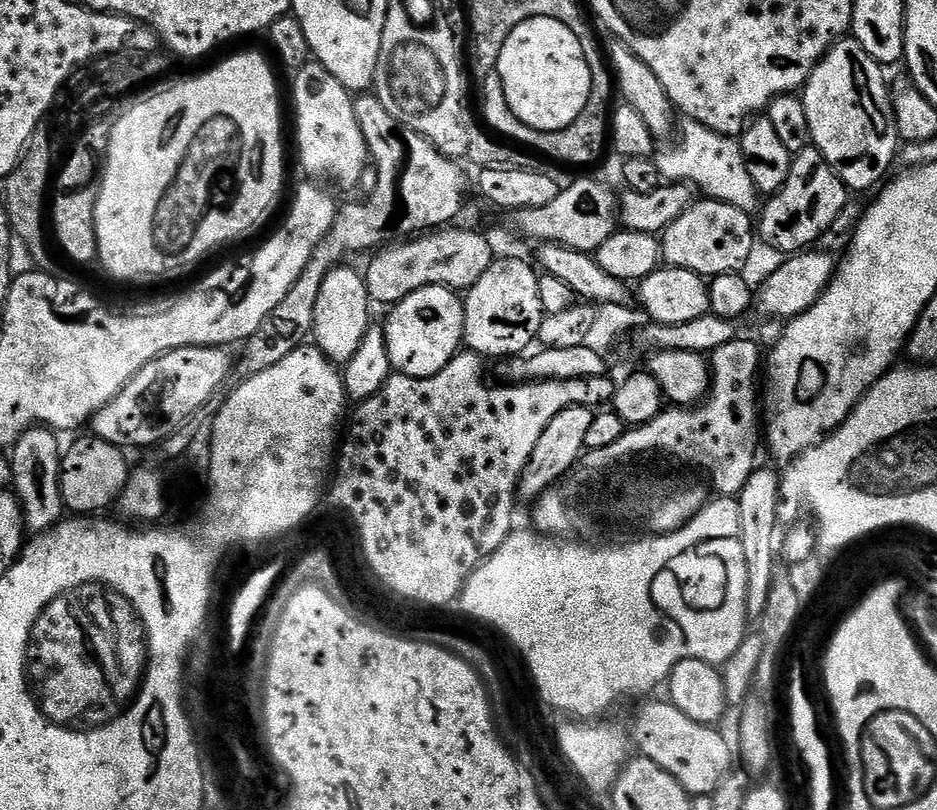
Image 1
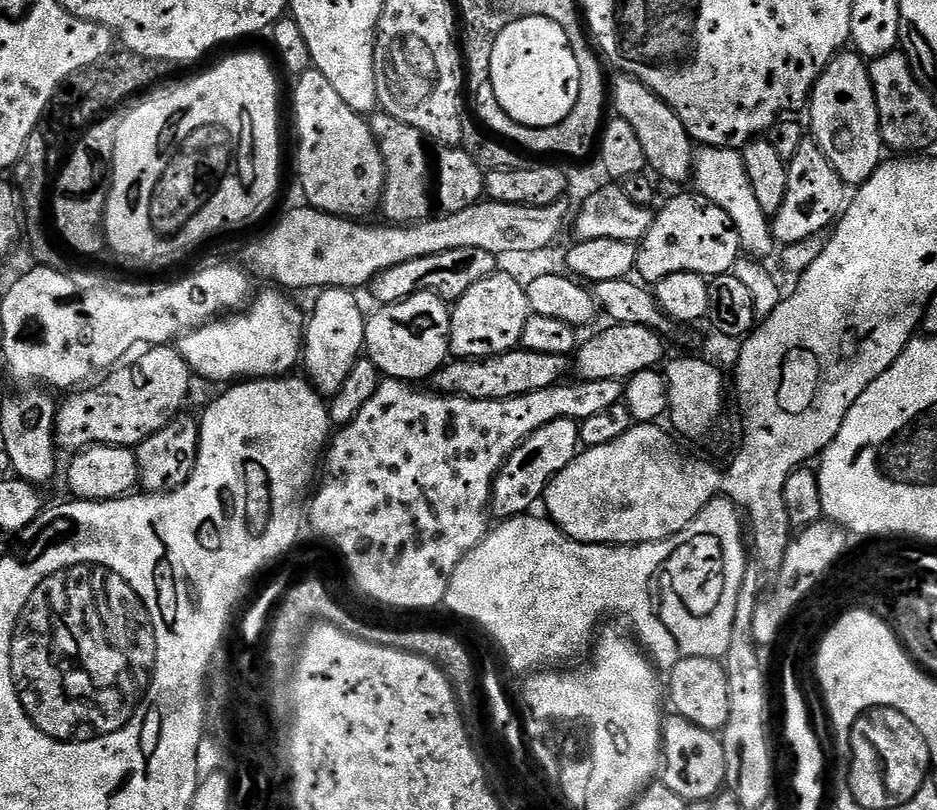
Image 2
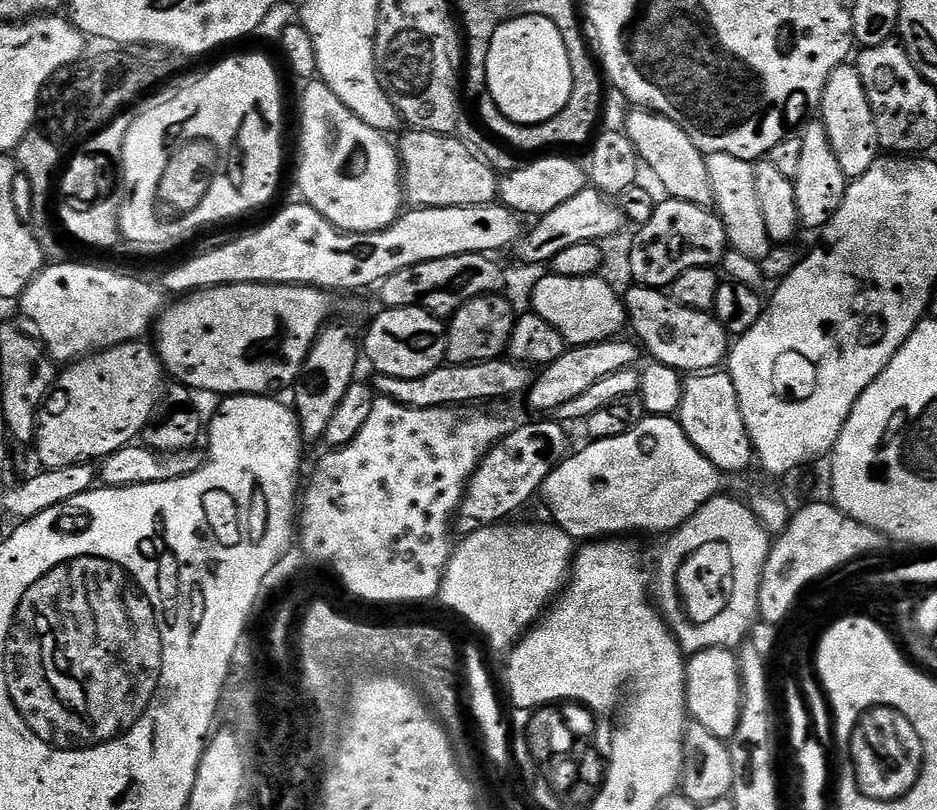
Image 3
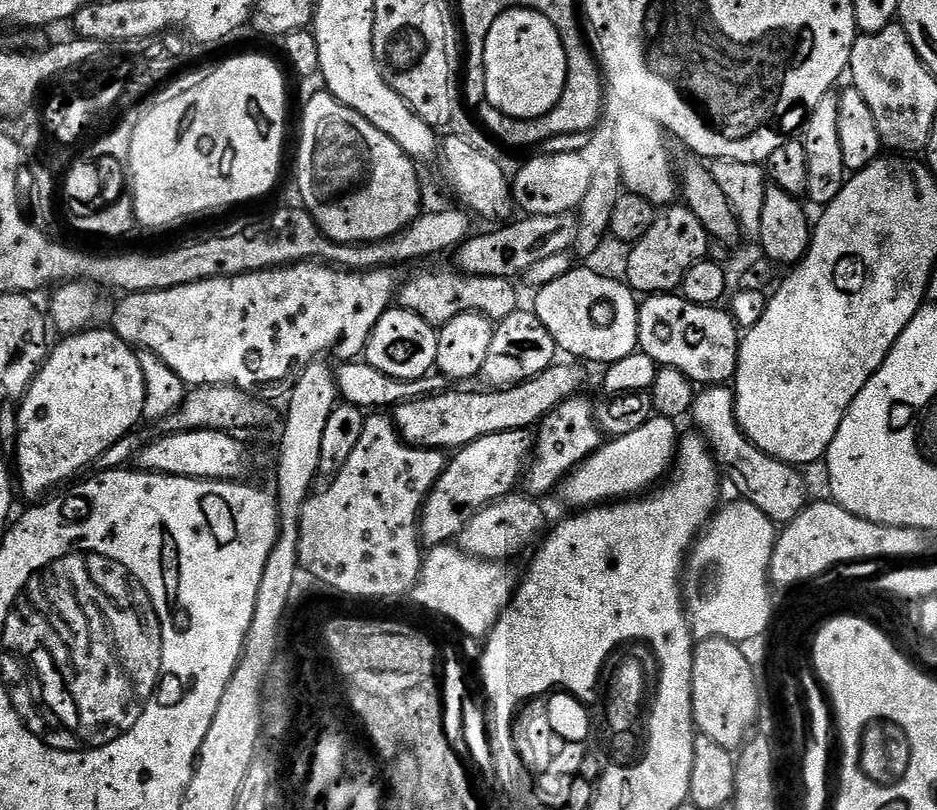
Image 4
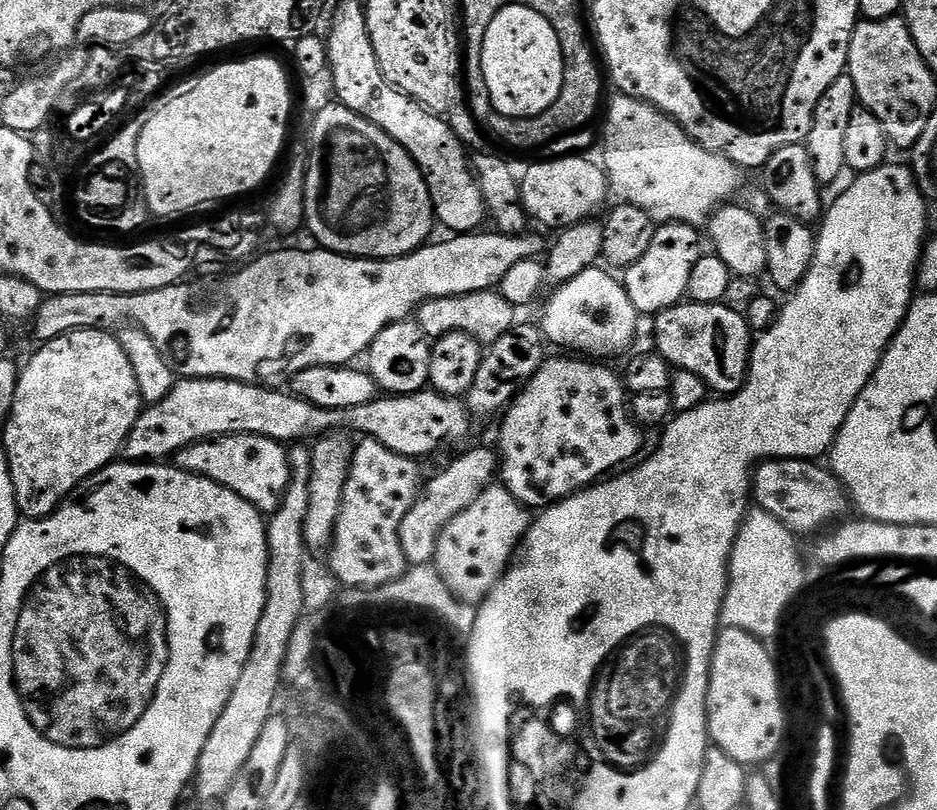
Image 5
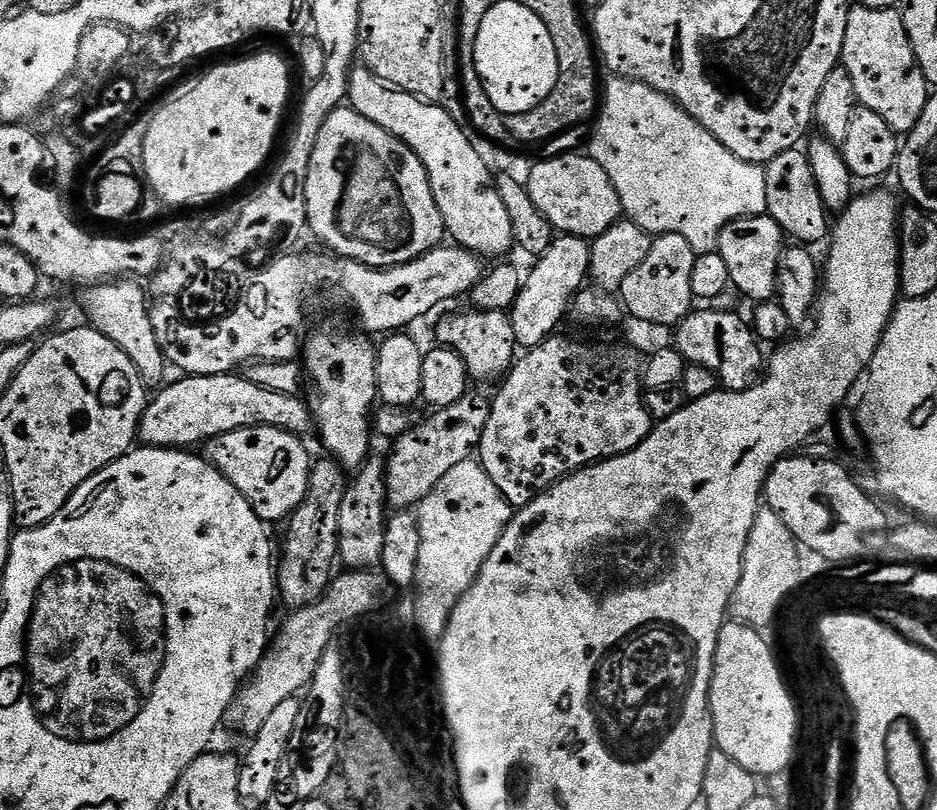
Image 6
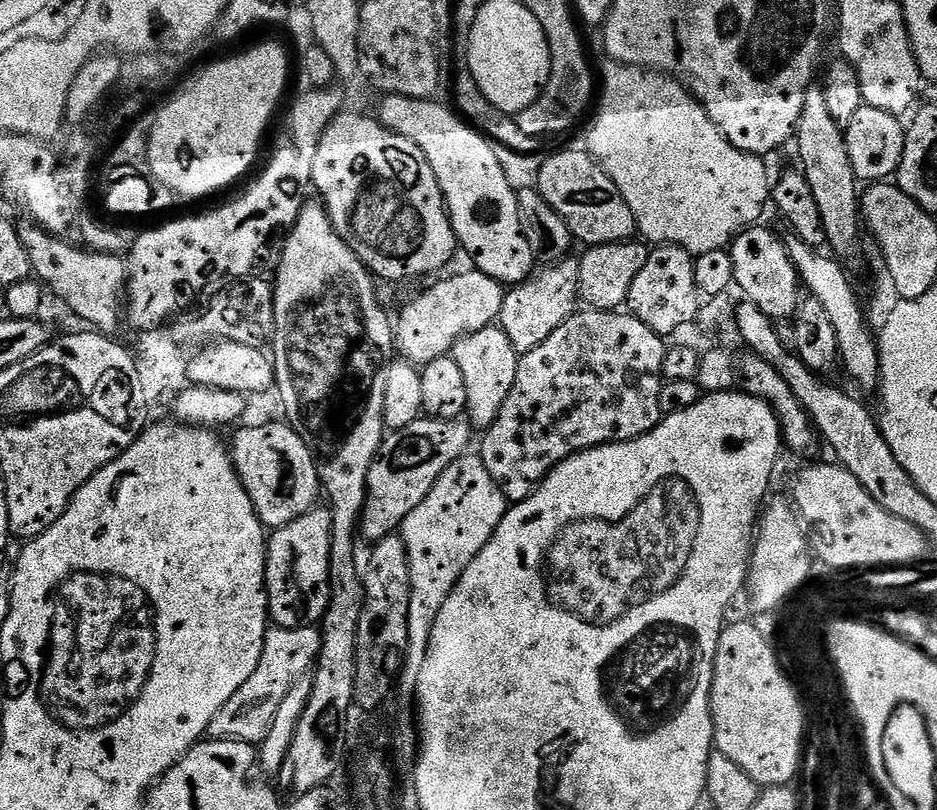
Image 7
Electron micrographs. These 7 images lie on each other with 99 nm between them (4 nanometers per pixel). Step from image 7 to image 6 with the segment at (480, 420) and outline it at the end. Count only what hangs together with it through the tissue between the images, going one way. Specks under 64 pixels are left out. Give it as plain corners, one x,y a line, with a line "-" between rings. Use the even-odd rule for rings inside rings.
507,311
485,312
452,312
436,324
437,345
452,348
466,362
466,370
473,381
496,380
507,373
518,356
518,345
514,338
514,326

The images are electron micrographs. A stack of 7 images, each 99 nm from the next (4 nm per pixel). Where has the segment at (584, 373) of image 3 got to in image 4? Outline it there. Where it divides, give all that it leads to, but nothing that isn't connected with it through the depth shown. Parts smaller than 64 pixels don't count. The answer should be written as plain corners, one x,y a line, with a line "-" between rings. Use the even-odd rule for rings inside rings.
558,362
526,383
508,389
484,392
439,391
426,399
411,400
393,409
393,423
406,443
416,448
459,450
480,437
494,433
523,431
537,425
562,401
577,395
584,384
579,363

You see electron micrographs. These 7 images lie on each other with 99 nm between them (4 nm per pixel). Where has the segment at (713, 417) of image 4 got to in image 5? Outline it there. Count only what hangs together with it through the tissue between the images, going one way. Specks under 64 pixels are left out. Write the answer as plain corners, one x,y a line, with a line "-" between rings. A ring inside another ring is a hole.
765,460
754,472
754,500
763,510
782,522
789,531
820,534
841,519
850,503
843,484
827,467
811,460

